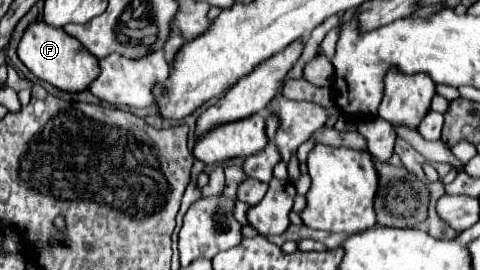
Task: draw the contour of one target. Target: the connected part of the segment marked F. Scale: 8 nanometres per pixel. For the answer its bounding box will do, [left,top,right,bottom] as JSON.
[19,20,99,92]

